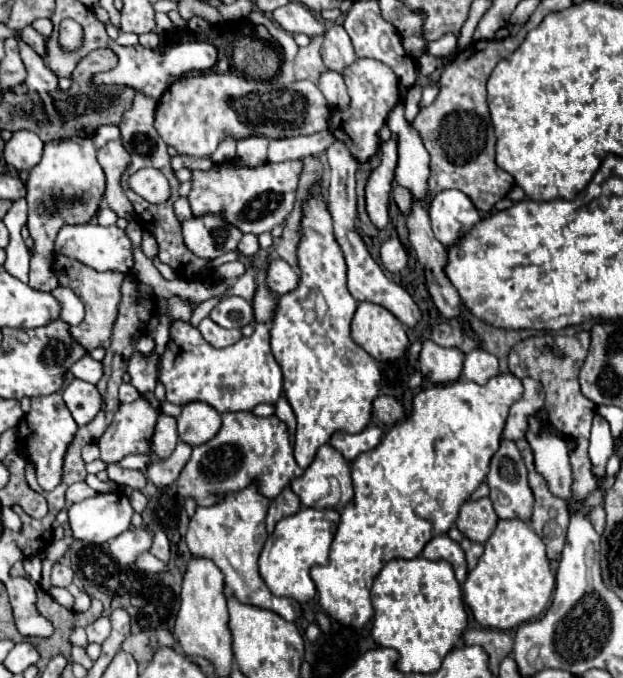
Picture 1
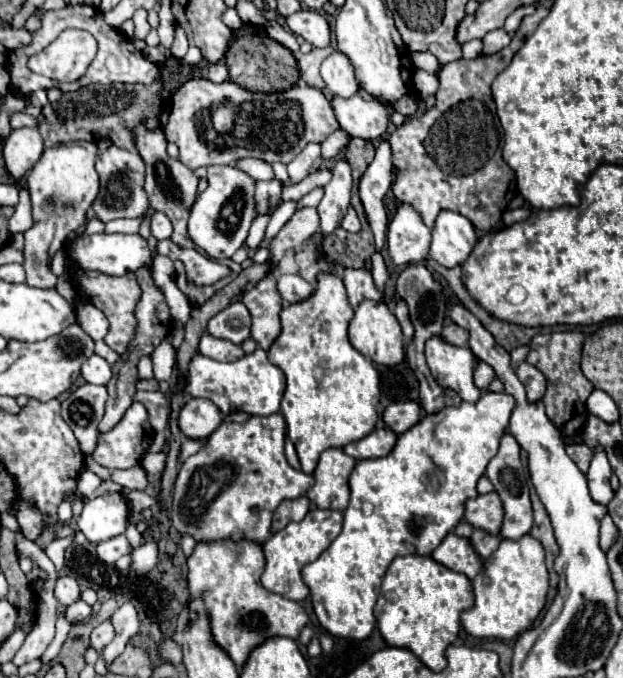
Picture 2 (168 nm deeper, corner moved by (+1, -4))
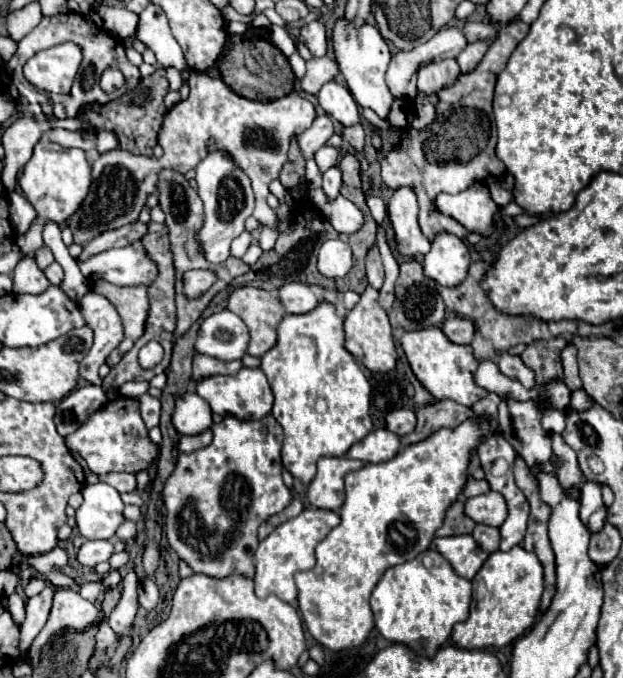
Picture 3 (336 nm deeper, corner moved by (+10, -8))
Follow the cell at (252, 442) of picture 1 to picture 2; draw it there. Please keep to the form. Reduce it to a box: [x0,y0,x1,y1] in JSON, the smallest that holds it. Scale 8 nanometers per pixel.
[172,413,314,545]

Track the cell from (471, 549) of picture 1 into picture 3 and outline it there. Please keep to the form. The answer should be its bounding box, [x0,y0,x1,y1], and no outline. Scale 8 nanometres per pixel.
[473,525,499,553]

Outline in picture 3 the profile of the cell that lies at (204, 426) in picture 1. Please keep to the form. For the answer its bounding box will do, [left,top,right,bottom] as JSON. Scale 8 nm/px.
[173,393,213,435]

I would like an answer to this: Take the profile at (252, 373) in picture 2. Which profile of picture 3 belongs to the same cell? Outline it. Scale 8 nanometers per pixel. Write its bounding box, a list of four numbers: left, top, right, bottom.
[195,367,273,419]

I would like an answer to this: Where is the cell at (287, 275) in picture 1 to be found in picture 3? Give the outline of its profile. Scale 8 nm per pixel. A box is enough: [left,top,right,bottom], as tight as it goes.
[279,283,319,313]

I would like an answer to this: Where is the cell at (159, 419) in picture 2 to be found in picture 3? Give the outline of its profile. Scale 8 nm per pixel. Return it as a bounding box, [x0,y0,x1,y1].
[136,393,161,429]

